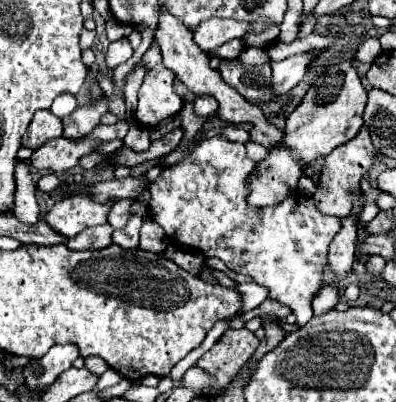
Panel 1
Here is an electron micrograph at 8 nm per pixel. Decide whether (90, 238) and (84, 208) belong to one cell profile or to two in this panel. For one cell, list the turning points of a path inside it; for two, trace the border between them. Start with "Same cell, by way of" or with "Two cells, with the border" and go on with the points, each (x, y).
Two cells, with the border (66, 240), (76, 237), (79, 233), (81, 233), (81, 231), (84, 231), (85, 229), (105, 225), (105, 223), (108, 222)

